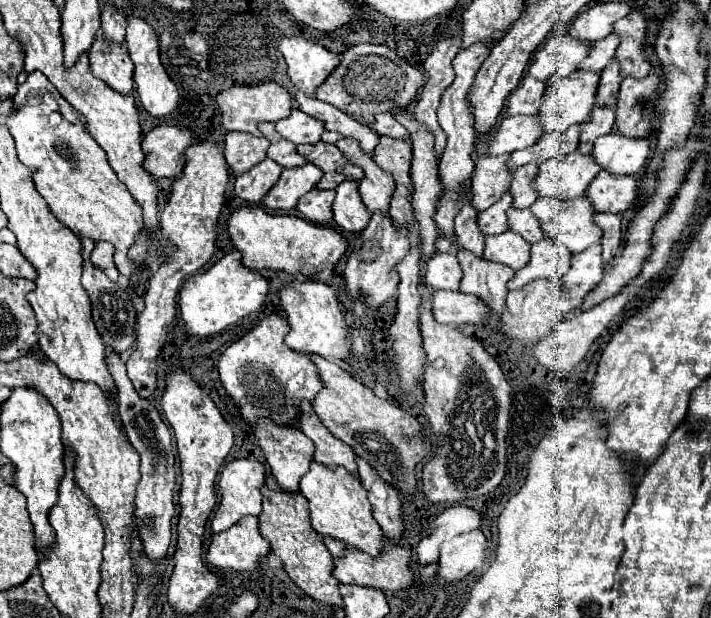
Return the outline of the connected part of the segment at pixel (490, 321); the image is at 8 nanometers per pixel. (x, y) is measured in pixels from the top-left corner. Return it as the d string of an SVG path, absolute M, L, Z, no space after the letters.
M456 248L458 262L462 266L462 280L460 280L460 292L462 294L474 294L488 306L488 316L484 322L484 328L494 330L506 312L506 284L514 276L514 272L506 266L496 266L494 262L484 262L484 258L476 258L474 254L468 254L460 248Z

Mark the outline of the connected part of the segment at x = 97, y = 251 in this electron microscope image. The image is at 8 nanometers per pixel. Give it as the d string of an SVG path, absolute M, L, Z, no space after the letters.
M96 242L96 248L94 248L94 252L92 252L92 262L94 262L96 266L100 266L100 268L104 270L104 274L106 274L112 282L116 282L116 278L120 276L120 272L118 272L118 268L114 266L112 254L114 254L114 246L112 246L112 244L108 244L108 242Z

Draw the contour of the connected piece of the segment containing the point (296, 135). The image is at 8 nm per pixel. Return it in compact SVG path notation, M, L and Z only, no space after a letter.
M292 108L290 116L276 124L280 136L294 144L316 144L324 132L324 122L318 118L310 118L298 108Z

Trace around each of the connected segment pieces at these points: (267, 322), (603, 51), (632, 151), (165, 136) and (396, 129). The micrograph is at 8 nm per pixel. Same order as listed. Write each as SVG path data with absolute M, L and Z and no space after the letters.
M280 314L260 318L250 332L232 342L218 360L218 372L228 396L238 404L244 420L254 424L258 418L272 418L278 424L296 424L302 398L312 400L320 390L316 366L304 354L284 344L288 322Z
M610 34L608 38L596 42L590 46L590 54L584 58L584 70L590 72L602 72L614 58L614 50L618 46L618 38L616 34Z
M608 134L594 142L592 158L596 164L612 176L634 176L638 174L650 154L650 140L626 140L618 134Z
M160 124L144 136L146 170L154 178L176 178L184 170L184 150L196 142L196 134L190 128L178 128Z
M390 112L378 114L372 128L380 130L380 134L384 134L388 138L408 138L408 130Z

